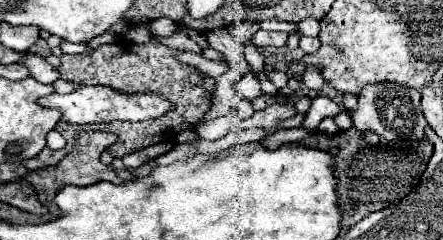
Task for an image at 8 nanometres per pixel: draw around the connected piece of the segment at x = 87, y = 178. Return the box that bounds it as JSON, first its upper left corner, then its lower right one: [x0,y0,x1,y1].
[26,132,122,222]

